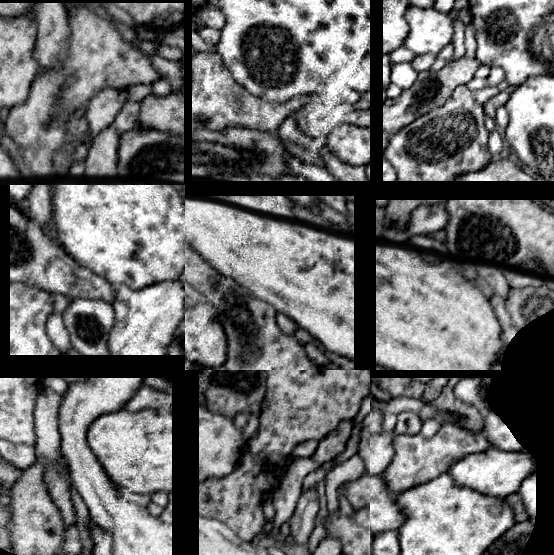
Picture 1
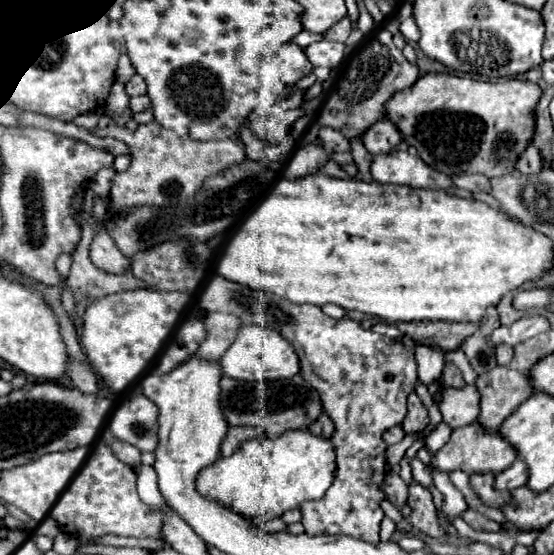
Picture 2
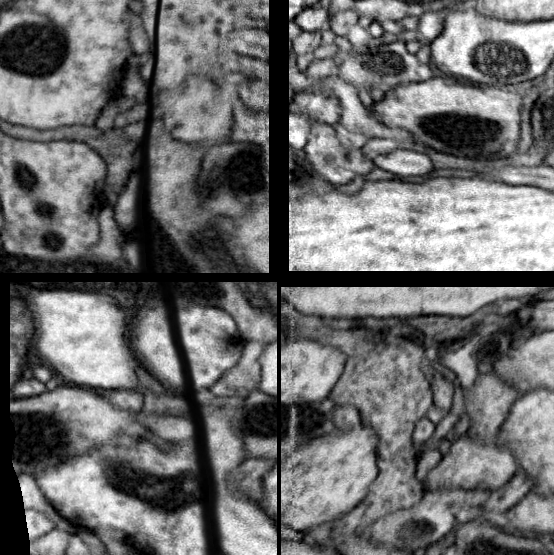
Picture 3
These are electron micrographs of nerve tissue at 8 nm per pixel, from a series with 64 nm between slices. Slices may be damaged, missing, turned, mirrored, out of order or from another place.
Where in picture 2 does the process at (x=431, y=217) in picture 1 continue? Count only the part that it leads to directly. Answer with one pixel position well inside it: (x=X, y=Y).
(x=382, y=138)

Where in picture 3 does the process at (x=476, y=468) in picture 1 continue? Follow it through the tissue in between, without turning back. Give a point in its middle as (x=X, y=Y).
(x=539, y=361)

